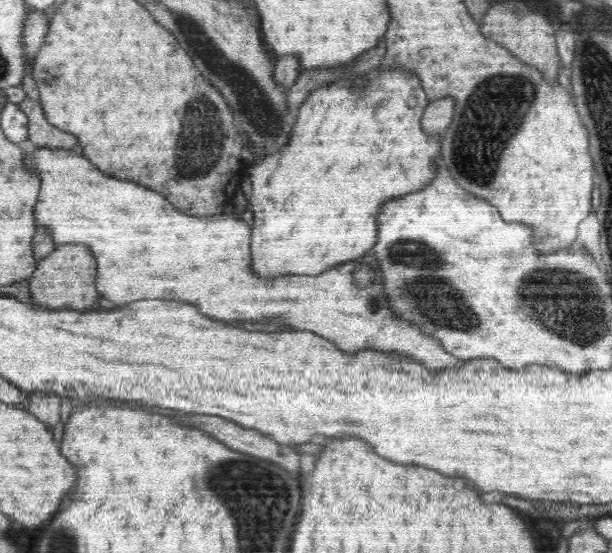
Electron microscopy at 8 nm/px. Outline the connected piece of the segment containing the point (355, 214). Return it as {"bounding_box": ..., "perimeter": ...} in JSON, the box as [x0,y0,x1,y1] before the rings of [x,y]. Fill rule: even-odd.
{"bounding_box":[245,68,442,278],"perimeter":[[[389,68],[379,70],[375,78],[367,78],[363,86],[349,88],[349,86],[321,86],[311,91],[307,100],[301,105],[297,121],[294,124],[295,138],[282,153],[271,154],[271,158],[263,158],[252,164],[247,164],[245,172],[249,175],[252,184],[252,194],[249,200],[249,209],[255,218],[255,228],[251,236],[251,254],[255,258],[255,272],[263,274],[263,278],[271,278],[271,274],[321,274],[329,266],[337,266],[339,262],[358,261],[364,259],[375,242],[378,241],[378,216],[386,202],[393,198],[405,197],[406,194],[418,193],[430,185],[437,176],[437,160],[442,152],[439,144],[439,133],[427,134],[421,130],[423,113],[430,104],[426,90],[423,89],[422,79],[409,69]]]}

